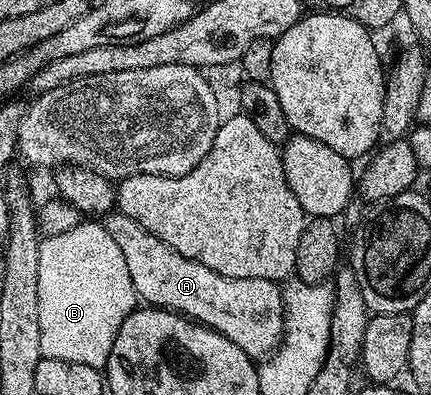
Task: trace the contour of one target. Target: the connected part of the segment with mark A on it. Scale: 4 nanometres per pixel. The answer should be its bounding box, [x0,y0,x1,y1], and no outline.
[103,210,285,362]

